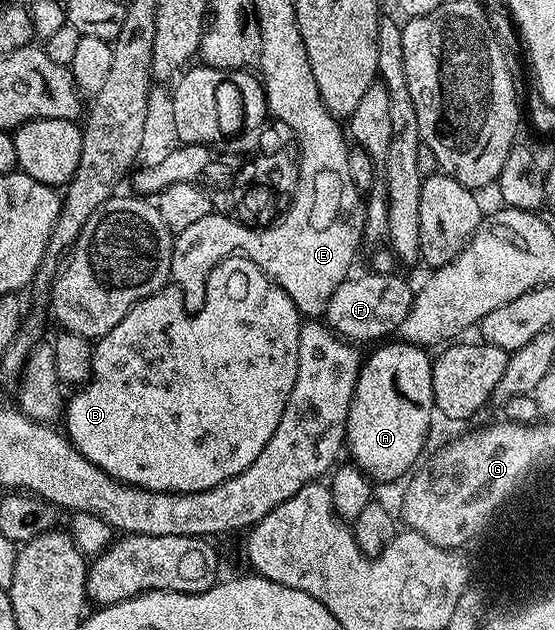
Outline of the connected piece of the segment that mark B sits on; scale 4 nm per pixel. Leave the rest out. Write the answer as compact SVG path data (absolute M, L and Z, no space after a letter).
M228 256L226 260L219 262L219 266L215 266L215 270L211 270L205 283L205 301L198 312L191 314L187 311L183 294L176 286L166 286L160 288L155 295L143 298L138 304L131 306L123 322L119 322L115 330L94 343L88 381L74 391L77 393L70 400L68 397L63 408L64 435L87 462L99 466L99 470L125 484L133 484L136 488L146 488L152 492L211 490L227 482L227 478L235 478L243 470L247 470L247 466L251 466L251 462L255 462L255 458L263 454L263 446L271 442L271 434L275 434L279 418L283 418L283 410L295 386L295 374L299 370L299 330L302 323L303 317L297 311L295 302L291 302L291 298L260 266L246 256Z

